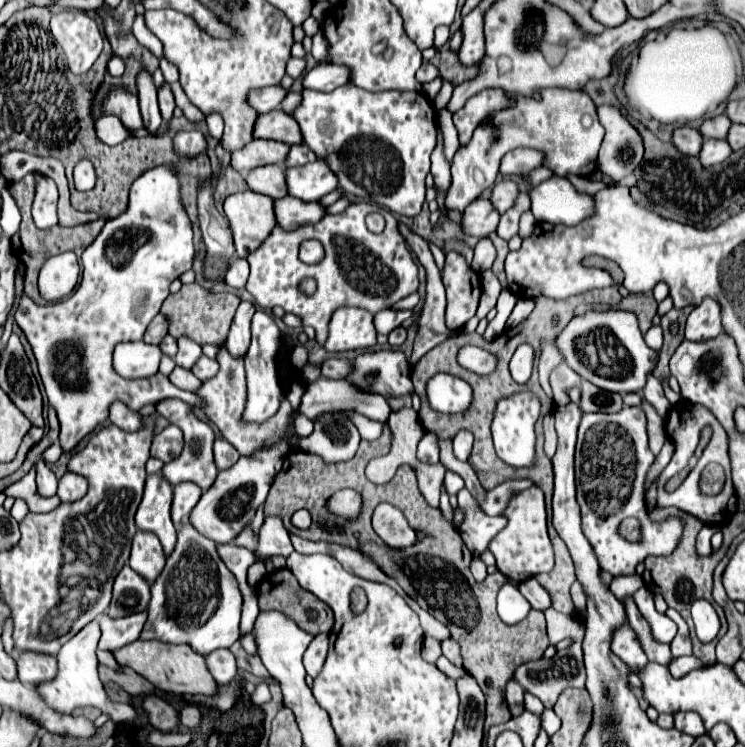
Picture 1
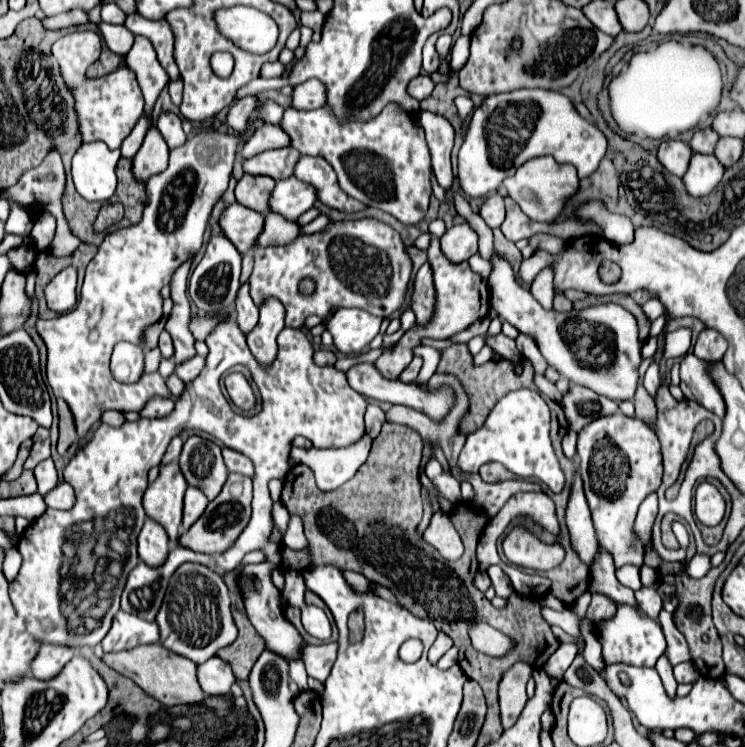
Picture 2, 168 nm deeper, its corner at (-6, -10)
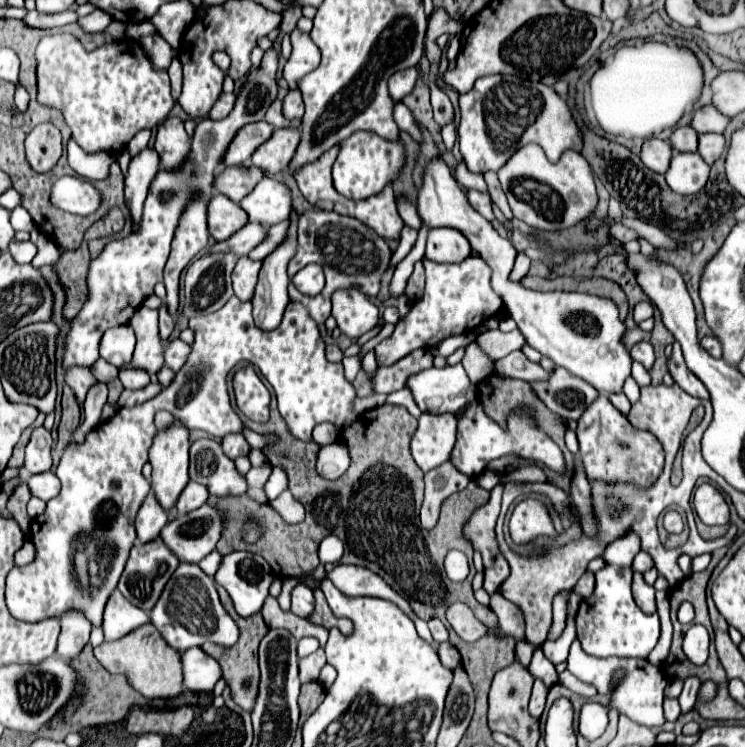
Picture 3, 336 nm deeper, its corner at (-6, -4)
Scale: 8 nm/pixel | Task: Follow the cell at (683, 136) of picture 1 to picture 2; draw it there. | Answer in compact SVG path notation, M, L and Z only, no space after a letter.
M664 140L658 146L658 162L674 176L684 176L688 170L688 160L692 156L692 150L688 150L686 142L680 140Z

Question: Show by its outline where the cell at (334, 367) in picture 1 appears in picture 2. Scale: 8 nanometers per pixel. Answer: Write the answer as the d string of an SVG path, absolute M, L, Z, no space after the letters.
M356 364L354 368L350 368L350 370L346 372L346 376L348 376L350 386L352 386L356 392L360 392L360 394L364 394L364 396L368 396L368 398L372 398L372 400L380 400L380 402L390 402L390 404L400 404L400 406L414 408L414 410L426 414L426 416L428 416L430 420L434 420L434 422L444 420L444 416L446 416L446 414L452 410L452 406L454 406L454 390L452 390L450 386L440 386L440 388L436 388L436 390L430 390L428 384L416 384L416 382L408 382L408 384L406 384L406 382L402 382L402 380L388 380L388 378L384 378L384 376L376 370L374 364Z

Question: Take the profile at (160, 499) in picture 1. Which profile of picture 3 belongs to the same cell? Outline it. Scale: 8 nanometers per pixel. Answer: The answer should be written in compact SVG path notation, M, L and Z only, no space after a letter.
M174 422L166 432L158 432L150 448L152 492L160 506L168 512L188 484L188 430Z

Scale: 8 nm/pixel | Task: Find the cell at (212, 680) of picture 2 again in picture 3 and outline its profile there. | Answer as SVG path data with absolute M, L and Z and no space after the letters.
M190 648L182 652L184 686L194 692L212 692L222 678L220 664L208 656L202 648Z

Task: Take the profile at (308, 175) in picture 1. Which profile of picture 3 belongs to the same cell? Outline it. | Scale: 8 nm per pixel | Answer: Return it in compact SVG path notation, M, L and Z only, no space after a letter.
M262 178L258 186L240 202L248 212L250 222L260 222L264 226L278 224L286 220L292 212L292 190L274 178Z

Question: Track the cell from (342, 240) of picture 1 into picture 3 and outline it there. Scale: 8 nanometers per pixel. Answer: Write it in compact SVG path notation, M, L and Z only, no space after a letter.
M310 210L298 220L298 250L288 262L288 276L292 278L300 268L310 262L316 262L324 268L326 286L318 296L304 296L294 286L288 286L288 294L292 302L302 302L308 306L308 312L316 324L324 324L330 316L330 298L340 288L360 288L368 296L376 296L380 292L380 278L388 270L392 258L390 246L366 224L356 218L342 216L336 212Z

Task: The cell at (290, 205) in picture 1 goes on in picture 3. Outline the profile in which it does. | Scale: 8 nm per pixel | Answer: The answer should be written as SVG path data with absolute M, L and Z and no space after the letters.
M258 222L246 224L242 230L238 230L232 238L226 242L216 242L210 252L234 252L236 256L246 256L252 248L256 248L260 242L264 242L268 236L266 226L260 226Z

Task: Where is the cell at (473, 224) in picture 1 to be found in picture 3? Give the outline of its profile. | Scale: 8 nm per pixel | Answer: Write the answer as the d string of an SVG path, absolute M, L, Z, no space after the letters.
M432 228L426 244L426 258L434 262L462 262L472 254L468 246L468 238L460 234L460 230L452 228Z

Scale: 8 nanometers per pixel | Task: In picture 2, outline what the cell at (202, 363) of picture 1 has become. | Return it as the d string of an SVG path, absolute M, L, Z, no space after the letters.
M192 356L192 358L184 360L182 364L178 364L174 374L178 374L178 378L188 384L188 382L192 382L200 374L202 366L204 366L204 358L202 356Z

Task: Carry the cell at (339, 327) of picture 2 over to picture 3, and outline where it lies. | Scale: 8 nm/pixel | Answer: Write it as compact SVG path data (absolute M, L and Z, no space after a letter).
M358 288L336 290L332 294L332 316L336 318L340 332L352 340L372 330L380 320L378 306Z

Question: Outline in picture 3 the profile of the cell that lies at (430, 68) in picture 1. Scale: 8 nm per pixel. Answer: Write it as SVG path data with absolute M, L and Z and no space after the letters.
M408 68L408 70L396 72L396 74L388 80L388 88L390 88L392 98L394 98L394 100L402 100L404 96L408 96L408 94L414 90L418 78L420 78L420 74L418 74L416 68Z

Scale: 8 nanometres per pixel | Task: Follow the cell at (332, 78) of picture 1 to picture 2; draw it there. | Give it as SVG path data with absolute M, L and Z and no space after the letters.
M308 80L300 86L294 88L292 94L292 106L296 110L314 110L314 108L322 108L326 100L326 92L324 92L324 84L318 84L318 80Z

